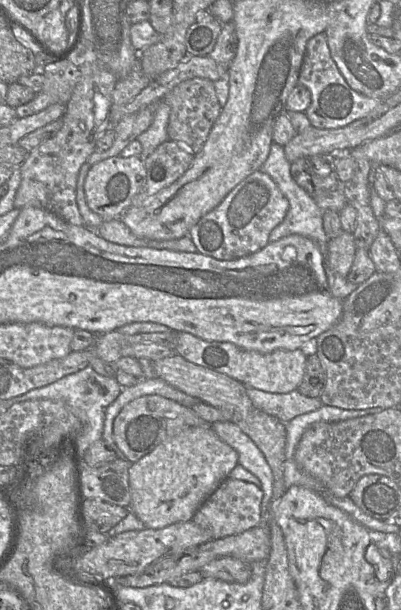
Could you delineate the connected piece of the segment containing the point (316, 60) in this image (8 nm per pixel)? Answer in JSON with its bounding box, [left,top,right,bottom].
[298,32,384,129]

